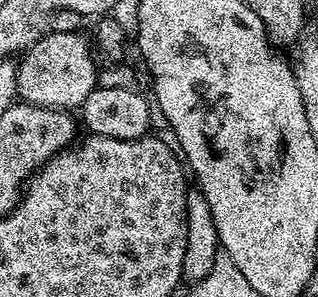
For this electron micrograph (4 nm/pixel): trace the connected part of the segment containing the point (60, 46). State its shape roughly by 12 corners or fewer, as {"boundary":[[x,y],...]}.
{"boundary":[[51,31],[24,51],[16,92],[71,111],[96,86],[80,32]]}

